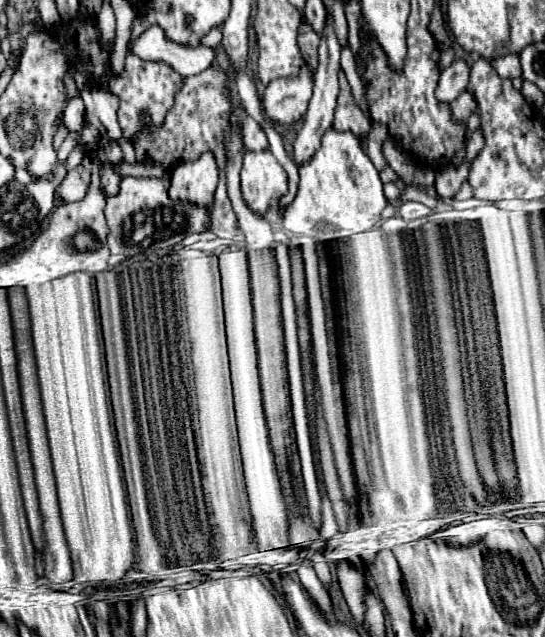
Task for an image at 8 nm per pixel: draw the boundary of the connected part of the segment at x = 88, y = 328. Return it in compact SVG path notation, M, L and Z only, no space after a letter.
M71 273L61 279L47 281L43 285L27 287L33 345L37 357L41 399L45 409L51 459L57 479L57 493L61 505L61 519L67 537L67 549L71 557L71 569L75 585L97 588L103 583L113 585L133 567L133 531L129 523L125 491L121 483L119 457L115 449L113 423L109 413L109 397L105 387L103 351L101 351L101 327L93 291L93 277L89 273Z

